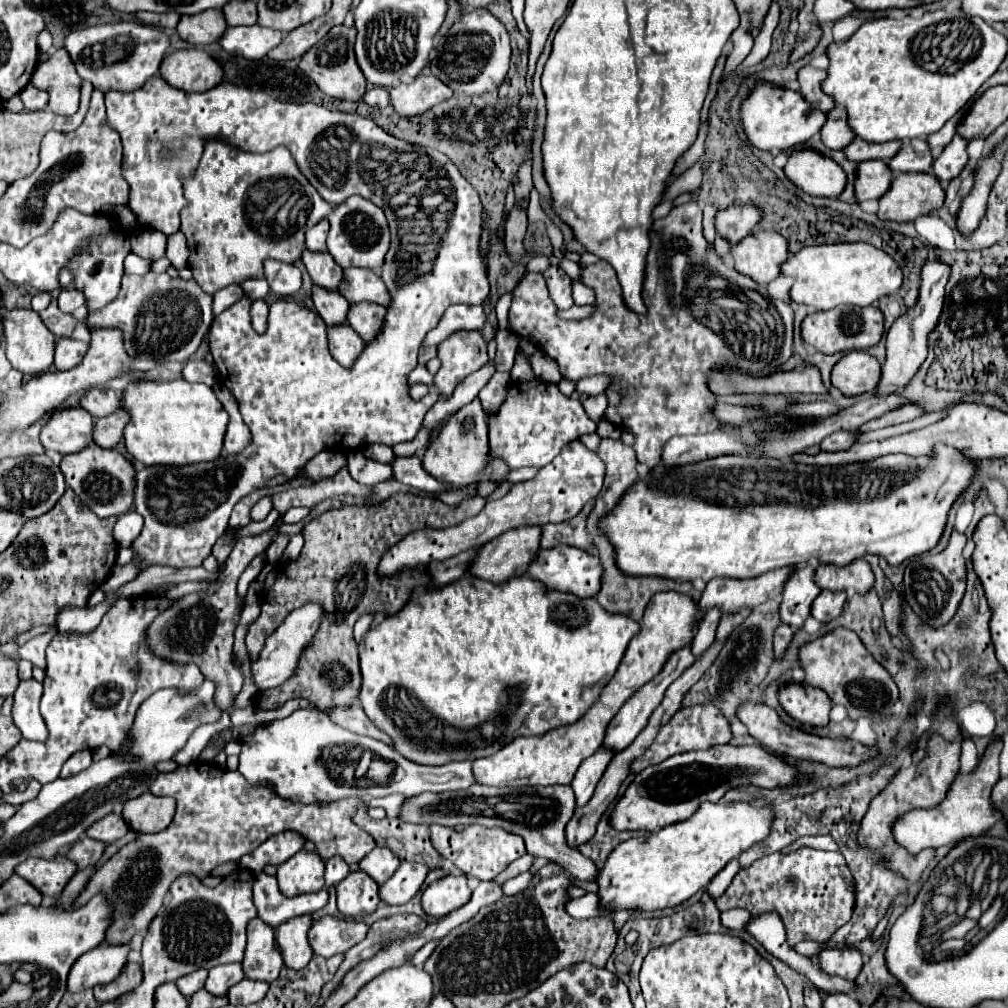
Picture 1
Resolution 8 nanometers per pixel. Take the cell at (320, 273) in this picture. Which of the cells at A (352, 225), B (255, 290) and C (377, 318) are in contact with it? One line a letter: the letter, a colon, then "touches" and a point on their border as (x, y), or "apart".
A: touches (334, 260)
B: apart
C: apart

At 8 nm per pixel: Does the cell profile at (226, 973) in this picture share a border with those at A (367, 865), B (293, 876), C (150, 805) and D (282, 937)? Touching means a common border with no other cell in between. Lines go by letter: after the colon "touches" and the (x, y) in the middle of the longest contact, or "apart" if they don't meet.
A: apart
B: apart
C: apart
D: apart

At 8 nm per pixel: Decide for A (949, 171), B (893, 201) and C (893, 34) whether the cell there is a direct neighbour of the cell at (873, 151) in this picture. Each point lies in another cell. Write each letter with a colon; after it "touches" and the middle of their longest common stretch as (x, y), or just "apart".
A: apart
B: apart
C: touches (877, 142)

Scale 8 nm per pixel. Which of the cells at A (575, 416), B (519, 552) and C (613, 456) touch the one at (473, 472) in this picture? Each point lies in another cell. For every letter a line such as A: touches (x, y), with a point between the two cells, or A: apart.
A: touches (487, 446)
B: apart
C: apart

